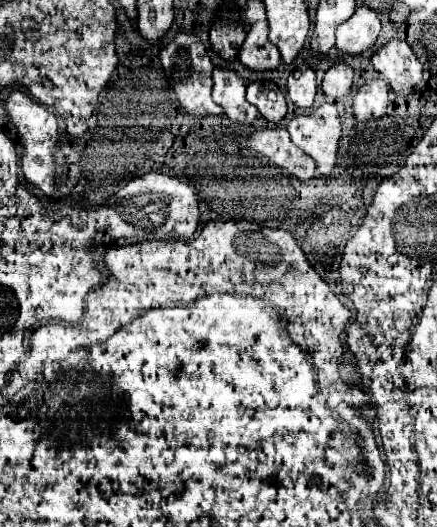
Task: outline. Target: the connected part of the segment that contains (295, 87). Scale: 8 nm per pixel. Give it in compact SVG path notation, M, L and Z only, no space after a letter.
M303 65L289 73L287 95L295 105L311 107L315 91L317 91L317 83L315 83L315 71L311 67Z

